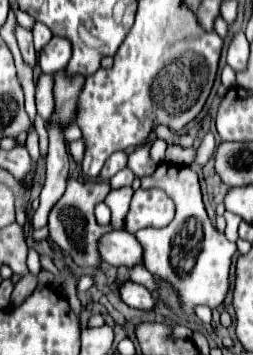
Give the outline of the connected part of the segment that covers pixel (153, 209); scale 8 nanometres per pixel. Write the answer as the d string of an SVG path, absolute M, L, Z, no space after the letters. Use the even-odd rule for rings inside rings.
M160 188L136 190L130 212L126 218L126 230L136 232L140 228L164 228L172 222L176 214L176 206L172 198Z

